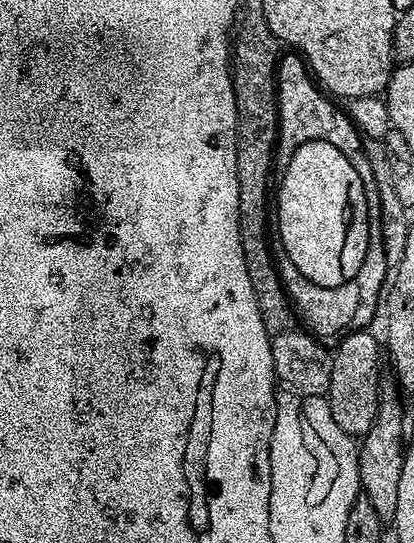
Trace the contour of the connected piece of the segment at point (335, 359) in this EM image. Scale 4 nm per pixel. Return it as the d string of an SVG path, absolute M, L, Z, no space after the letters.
M359 328L354 332L347 332L338 339L339 351L334 351L331 360L331 379L329 380L329 388L325 395L329 408L333 412L333 420L337 420L337 428L341 428L341 432L352 436L362 436L369 432L369 428L373 428L373 420L377 416L377 408L379 407L379 388L381 385L381 377L379 378L379 350L381 354L381 342L371 335L372 331L367 328Z

